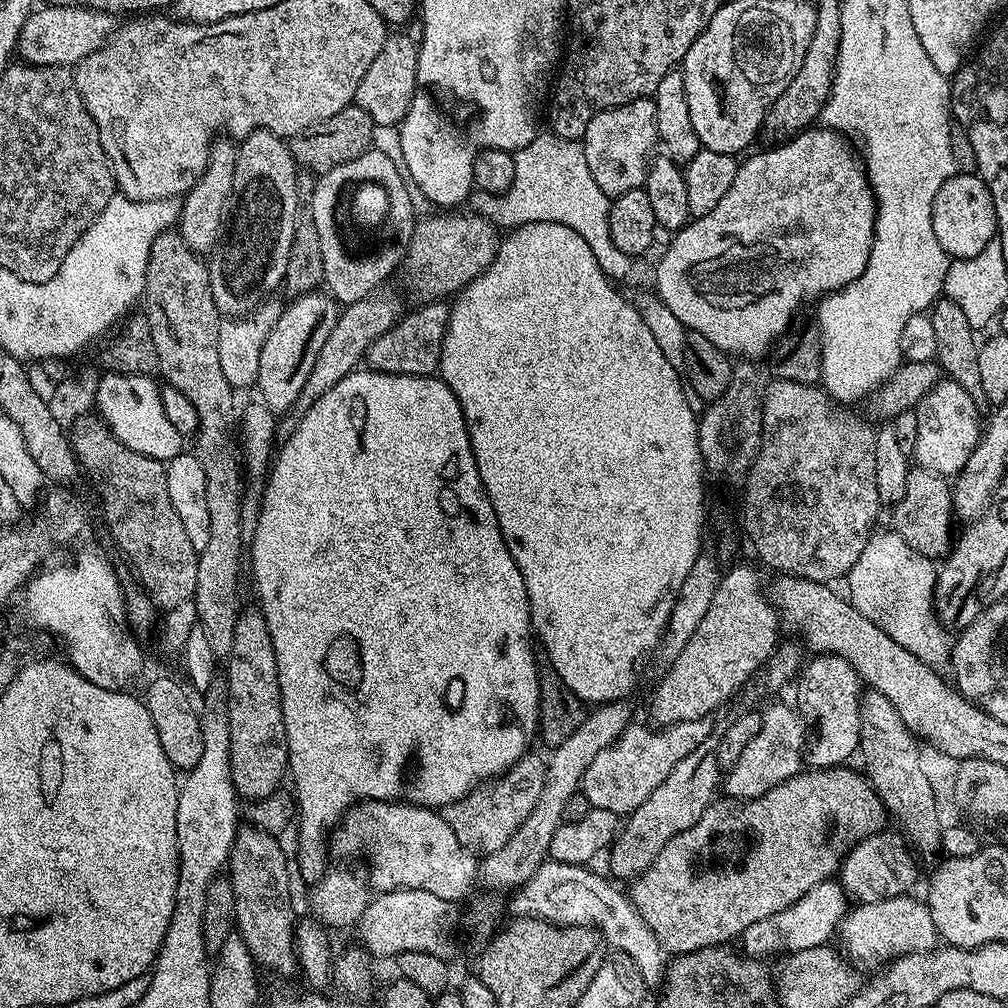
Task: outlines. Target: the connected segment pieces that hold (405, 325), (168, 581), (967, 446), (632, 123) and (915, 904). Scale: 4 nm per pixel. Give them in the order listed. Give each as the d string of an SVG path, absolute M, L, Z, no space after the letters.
M440 298L424 303L428 304L414 309L409 316L401 315L385 333L374 338L366 355L366 364L371 371L403 376L430 376L439 369L450 308Z
M99 418L84 420L70 436L77 461L80 461L94 474L100 483L100 492L104 495L104 516L108 519L108 528L116 539L118 547L124 551L126 559L132 563L134 571L140 575L139 583L146 589L149 597L164 610L172 609L179 603L186 603L195 594L195 579L198 578L198 550L190 546L190 537L178 519L174 502L170 502L170 490L166 490L165 461L155 460L146 454L140 454L127 448L112 433L111 428Z
M944 378L933 386L914 409L918 418L915 463L945 478L955 477L961 472L981 438L982 418L980 422L976 408L977 401L972 400L970 394L966 394L966 390L953 380Z
M655 99L626 102L617 108L607 108L594 114L586 126L582 143L586 166L590 166L590 178L598 182L598 190L602 190L609 198L615 198L635 188L643 188L650 157L654 152L652 147L658 144Z
M912 894L894 896L872 903L861 903L853 907L845 915L839 929L838 936L844 939L848 947L847 955L856 960L884 960L915 954L930 952L937 947L938 937L934 918L930 914L927 903L915 900Z

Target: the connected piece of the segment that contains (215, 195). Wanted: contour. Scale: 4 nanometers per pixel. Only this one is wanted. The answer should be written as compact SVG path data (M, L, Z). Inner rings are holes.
M220 139L212 145L206 170L200 175L195 186L184 193L180 204L178 221L180 237L198 254L211 253L217 247L226 224L226 209L229 207L232 194L237 145L231 139Z

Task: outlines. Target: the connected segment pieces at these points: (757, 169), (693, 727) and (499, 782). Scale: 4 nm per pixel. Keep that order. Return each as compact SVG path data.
M820 126L797 131L793 136L796 136L793 140L788 140L777 148L756 152L749 160L741 159L734 174L734 182L730 185L730 190L726 190L722 202L718 202L718 206L710 210L710 214L689 219L688 223L669 239L672 241L669 242L668 249L661 254L660 261L656 264L654 292L670 310L670 314L674 314L674 318L678 318L678 322L682 322L685 328L710 338L710 342L714 342L714 346L718 346L723 352L736 358L747 358L752 362L759 361L759 356L769 355L776 341L788 331L793 323L792 315L804 299L815 301L829 292L839 292L847 284L854 282L854 278L858 278L862 270L866 270L872 238L876 234L876 198L872 195L872 186L868 183L861 161L857 157L856 161L848 149L849 141L841 133L825 130Z
M705 718L648 728L643 728L639 722L633 723L614 743L594 754L594 762L590 762L582 781L582 791L589 805L610 810L618 818L642 806L642 802L646 802L646 798L666 782L666 774L670 774L670 770L674 770L690 750L702 746L702 742L713 735L712 722Z
M526 754L499 776L479 784L473 792L467 792L455 803L444 805L444 820L450 830L454 830L458 842L462 842L462 846L466 846L472 853L487 854L494 850L502 850L502 846L510 842L518 826L522 826L522 822L526 822L526 818L534 810L544 789L548 765L543 755L532 755Z

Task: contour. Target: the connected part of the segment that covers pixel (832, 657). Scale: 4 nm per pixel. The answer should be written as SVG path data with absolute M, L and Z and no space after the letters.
M819 653L799 673L795 688L797 709L815 724L807 739L807 761L811 767L823 770L843 765L860 747L862 681L849 662L836 653Z

